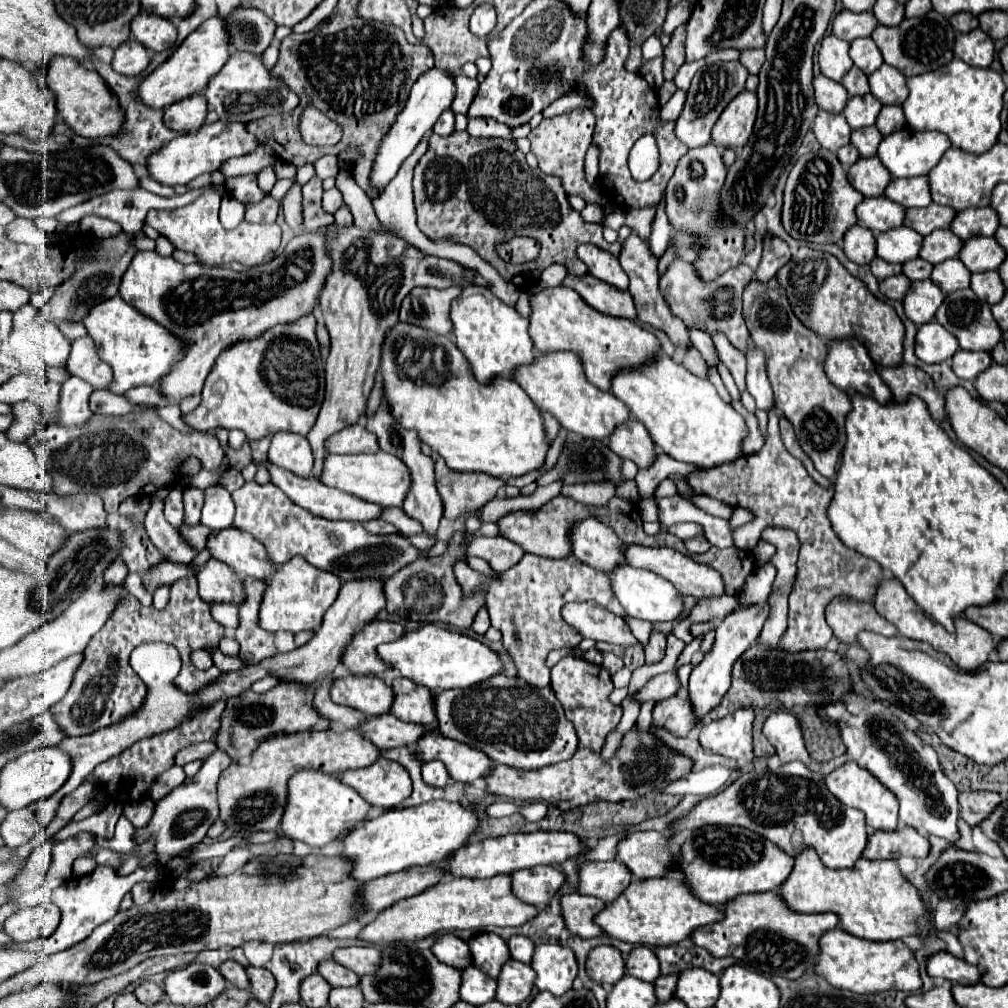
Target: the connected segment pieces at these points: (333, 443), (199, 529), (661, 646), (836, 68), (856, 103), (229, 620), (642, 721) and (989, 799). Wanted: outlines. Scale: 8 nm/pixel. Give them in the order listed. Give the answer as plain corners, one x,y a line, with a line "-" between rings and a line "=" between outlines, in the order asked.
352,424
334,434
328,438
326,448
330,454
374,454
380,450
376,436
370,434
362,424
=
198,524
198,526
184,526
184,528
180,528
180,532
182,532
182,536
184,538
188,538
188,542
192,542
192,546
196,546
198,550
204,550
206,548
206,540
208,540
208,536
214,532
212,528
208,528
208,526
202,526
202,524
=
652,630
650,632
650,640
644,646
644,654
646,654
646,664
652,662
660,662
664,658
664,650
666,650
666,634
=
834,34
826,36
820,44
820,50
818,50
820,72
838,82
848,72
848,68
852,68
848,48
850,48
850,44
846,40
836,38
=
864,94
864,96
852,96
846,108
842,110
842,114
846,116
850,128
858,130
858,128
872,126
880,114
880,108
882,104
872,94
=
212,603
212,616
228,630
236,630
238,608
232,604
=
644,702
642,706
640,706
640,716
638,716
638,726
640,728
650,728
650,724
652,724
652,706
654,706
656,702
=
968,792
960,794
958,802
960,802
960,816
974,828
980,822
984,822
984,818
988,818
988,814
992,814
992,810
1002,800
996,792

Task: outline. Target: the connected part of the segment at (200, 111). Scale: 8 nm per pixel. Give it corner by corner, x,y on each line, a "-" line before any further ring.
194,94
180,102
174,102
164,110
164,124
178,134
194,134
204,124
208,102
202,94

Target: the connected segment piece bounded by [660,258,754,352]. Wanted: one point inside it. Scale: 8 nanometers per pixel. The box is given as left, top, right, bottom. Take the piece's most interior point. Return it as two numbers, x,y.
710,306

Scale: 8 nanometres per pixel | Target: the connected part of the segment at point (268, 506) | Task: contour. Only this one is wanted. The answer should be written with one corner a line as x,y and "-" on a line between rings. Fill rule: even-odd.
246,482
240,490
232,492
232,500
236,504
232,526
250,532
258,542
262,542
276,566
282,566
294,556
302,556
312,566
328,570
342,582
348,582
366,576
390,578
408,562
420,558
420,550
402,538
402,534
374,536
368,534
360,522
336,522
314,516
302,506
296,506
274,482

